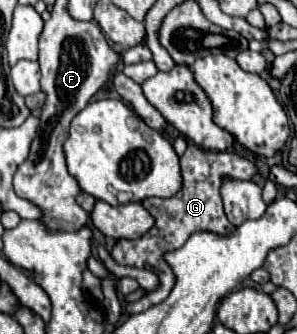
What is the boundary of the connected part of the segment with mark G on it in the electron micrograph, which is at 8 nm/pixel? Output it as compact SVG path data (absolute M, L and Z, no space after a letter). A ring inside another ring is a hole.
M189 144L187 152L181 156L181 170L183 170L183 188L171 196L171 198L145 198L141 204L145 206L145 210L155 218L155 226L143 234L141 238L135 240L117 240L117 244L111 250L111 256L117 264L123 266L135 266L135 268L147 268L161 273L161 289L146 293L140 300L134 303L128 303L126 311L129 314L137 314L149 309L155 304L161 303L171 292L173 284L175 284L175 276L169 268L169 264L165 264L163 254L177 250L185 244L185 240L193 234L193 232L215 232L221 236L229 236L235 226L227 220L225 212L223 212L223 202L221 202L221 178L225 174L239 178L239 180L251 180L257 172L257 166L253 160L247 160L239 154L233 152L209 152L203 150L195 144ZM151 262L159 262L161 270L151 268Z

